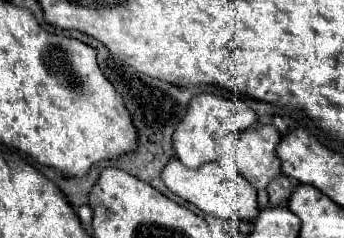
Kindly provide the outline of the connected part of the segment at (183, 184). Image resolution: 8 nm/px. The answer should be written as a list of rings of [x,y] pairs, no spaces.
[[[171,158],[171,164],[165,166],[163,170],[163,182],[171,192],[181,196],[183,200],[195,204],[199,210],[217,216],[217,218],[239,218],[253,222],[259,214],[257,206],[257,190],[241,176],[235,172],[235,178],[225,178],[225,172],[219,164],[205,164],[203,168],[187,168],[183,166],[177,158]]]

